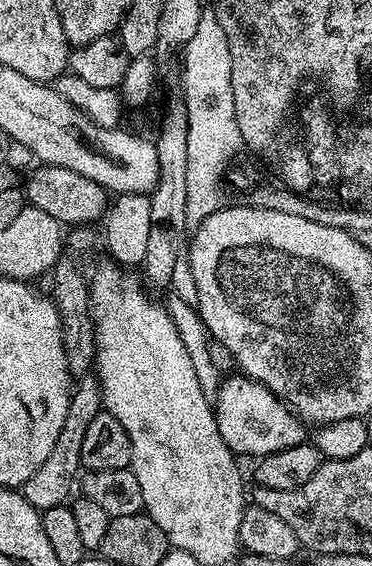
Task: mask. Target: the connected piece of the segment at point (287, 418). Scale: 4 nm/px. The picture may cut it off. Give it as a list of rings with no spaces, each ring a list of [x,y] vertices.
[[[225,377],[214,395],[218,432],[233,454],[249,454],[252,460],[259,460],[265,454],[278,452],[282,448],[294,448],[306,441],[304,423],[274,396],[274,392],[252,378],[235,377]]]

